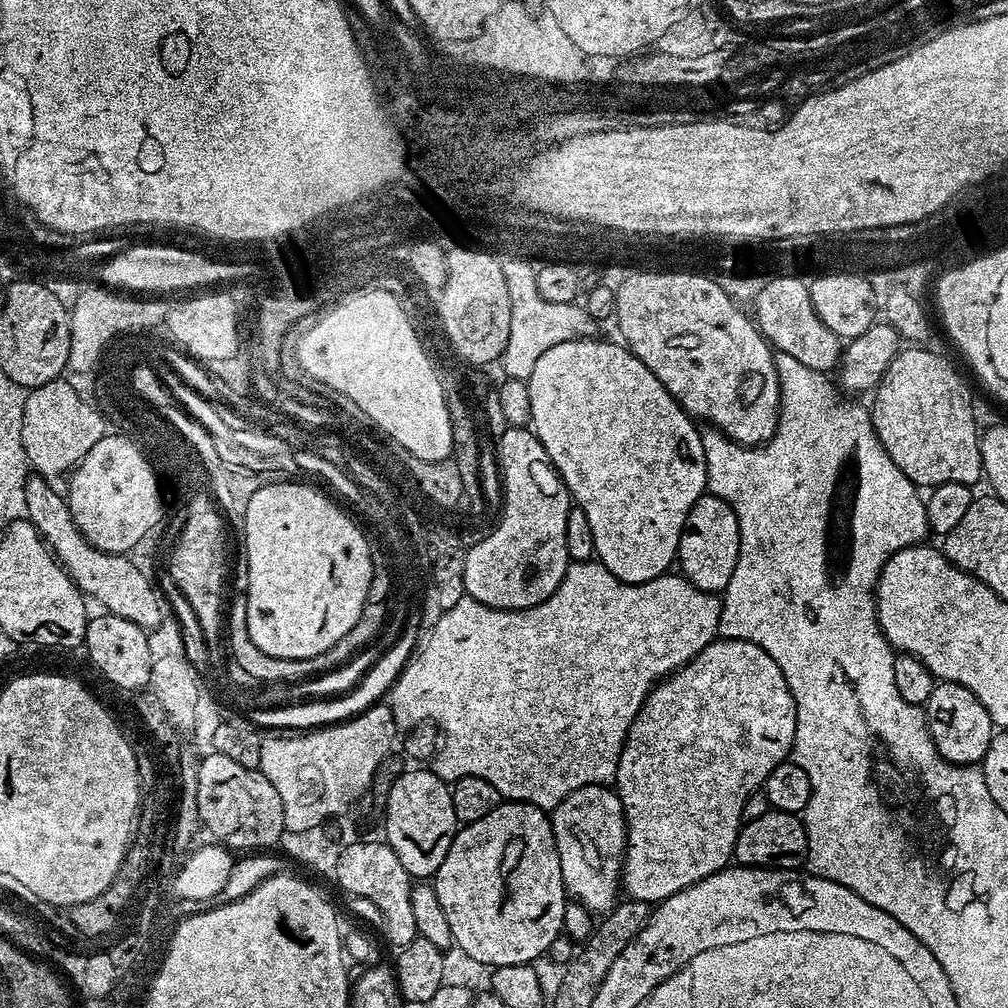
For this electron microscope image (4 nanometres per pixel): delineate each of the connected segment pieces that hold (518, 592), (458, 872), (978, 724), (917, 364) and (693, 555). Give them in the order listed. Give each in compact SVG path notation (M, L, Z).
M508 426L503 430L505 432L496 444L496 456L500 459L500 472L504 475L504 513L500 516L500 525L485 540L467 549L464 590L467 595L491 608L533 608L556 593L568 569L566 518L574 507L574 501L531 427Z
M501 802L486 818L465 824L457 831L442 866L434 877L438 903L450 921L450 934L455 947L472 960L492 964L493 969L515 964L532 964L547 953L550 942L561 935L563 908L566 903L562 866L552 833L549 813L533 804Z
M937 683L926 705L926 719L934 746L942 758L951 764L973 766L983 761L994 735L994 725L990 714L986 714L986 706L982 706L982 702L978 702L978 698L974 698L966 686Z
M904 346L896 353L895 358L890 362L890 366L886 370L886 374L882 374L879 384L874 389L874 395L871 397L870 411L872 413L872 425L878 434L878 438L882 442L882 446L886 450L886 454L890 454L890 458L894 462L894 466L898 466L898 470L902 470L902 474L906 474L906 478L910 478L912 483L917 486L935 486L937 484L945 484L946 482L958 482L969 486L976 486L981 483L984 476L984 467L982 466L982 454L980 453L980 432L974 422L973 411L971 409L971 400L973 393L968 392L968 388L964 385L964 380L958 373L952 369L952 364L948 360L943 360L936 352L931 352L928 348L920 348L924 346Z
M711 494L700 496L698 502L694 502L694 506L684 523L684 532L680 535L679 571L691 584L698 586L698 590L720 594L723 593L725 586L728 585L730 578L734 574L734 566L738 562L739 553L740 531L738 530L738 518L734 514L732 507L725 500L717 496Z

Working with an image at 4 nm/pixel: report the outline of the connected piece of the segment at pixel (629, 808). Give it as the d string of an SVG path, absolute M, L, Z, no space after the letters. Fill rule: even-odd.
M717 639L714 650L700 652L691 662L685 664L678 672L665 676L656 687L648 693L644 705L638 710L634 722L628 731L626 742L622 746L622 754L618 758L618 770L614 781L616 797L624 807L624 817L628 827L628 845L624 851L624 871L622 888L633 900L641 900L653 906L661 900L678 894L678 890L686 890L694 882L704 880L710 874L721 872L729 867L733 859L732 851L736 845L736 836L740 832L746 798L763 785L765 778L782 761L789 759L796 729L796 707L790 694L790 686L786 686L786 678L782 678L782 670L778 670L778 662L766 654L756 644L748 640Z

